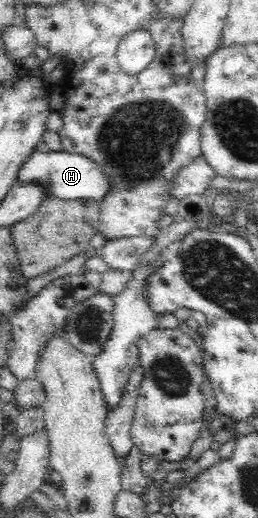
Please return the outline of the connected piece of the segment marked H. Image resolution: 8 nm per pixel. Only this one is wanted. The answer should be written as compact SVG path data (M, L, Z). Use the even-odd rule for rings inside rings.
M35 147L31 153L20 163L17 172L16 183L19 186L35 186L41 192L45 192L45 198L61 200L91 199L100 201L107 195L109 184L105 182L98 165L84 155L68 151L39 151Z

